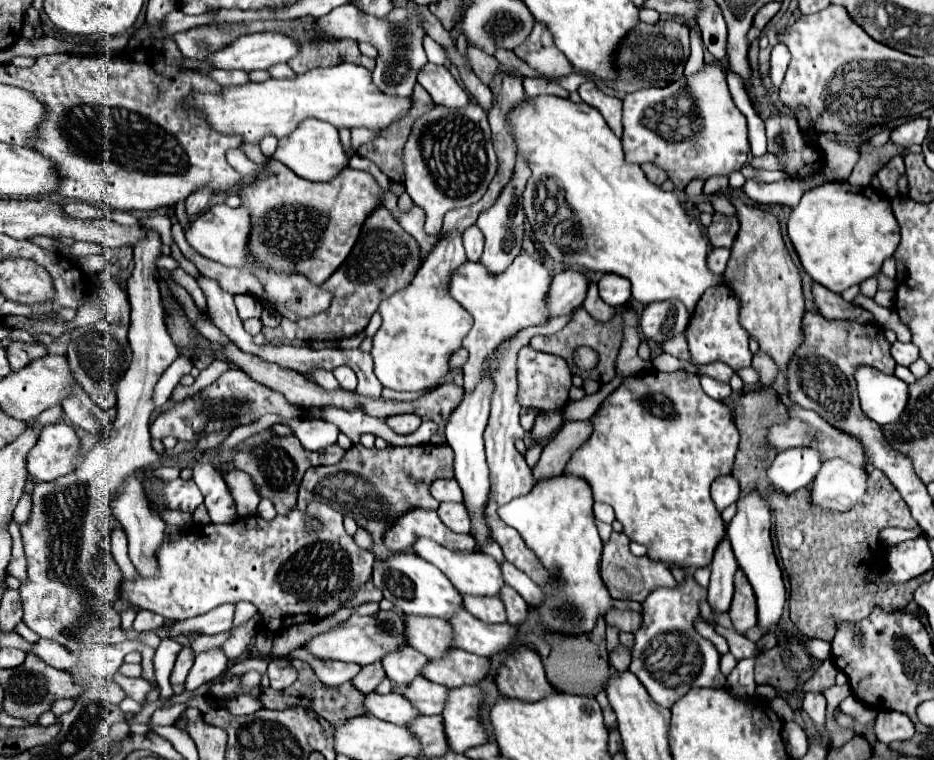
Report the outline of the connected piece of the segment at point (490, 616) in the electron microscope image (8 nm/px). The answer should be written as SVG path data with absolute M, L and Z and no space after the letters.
M463 596L465 600L465 610L471 612L475 618L497 624L497 622L507 622L505 606L501 598L481 598L481 596Z

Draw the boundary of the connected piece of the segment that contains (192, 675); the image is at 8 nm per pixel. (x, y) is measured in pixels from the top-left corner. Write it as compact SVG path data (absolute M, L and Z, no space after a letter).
M213 648L209 652L203 652L195 658L195 664L185 680L185 692L193 692L197 688L201 688L203 684L215 680L217 676L221 676L227 670L227 658L219 648Z

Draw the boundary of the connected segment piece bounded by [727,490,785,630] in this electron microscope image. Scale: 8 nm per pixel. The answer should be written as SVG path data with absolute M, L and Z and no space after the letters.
M749 492L747 496L741 496L737 500L737 512L731 518L727 526L727 538L731 542L733 554L741 566L741 570L747 574L759 606L759 626L765 630L779 622L785 606L785 586L783 586L783 574L777 564L777 558L773 554L773 542L771 542L771 510L769 502L759 496L757 492Z

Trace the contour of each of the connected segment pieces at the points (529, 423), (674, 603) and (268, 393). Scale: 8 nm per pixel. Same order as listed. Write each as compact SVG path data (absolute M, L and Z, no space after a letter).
M525 408L521 409L520 424L526 430L526 432L531 431L533 424L535 422L535 418L537 417L537 414L539 414L539 411L535 409L525 409Z
M687 576L677 588L653 590L643 602L643 626L635 632L629 670L663 708L671 708L691 688L725 688L717 648L693 628L693 622L699 620L699 600L705 598L707 590L701 588L693 576Z
M229 368L223 372L211 386L203 388L201 392L187 396L185 400L177 402L167 412L161 412L155 422L151 424L151 436L163 438L163 436L207 436L213 432L219 432L223 428L237 428L243 424L253 424L265 414L277 414L285 422L293 418L303 418L303 408L289 404L281 392L275 392L263 384L257 384L253 378L249 378L239 368Z

